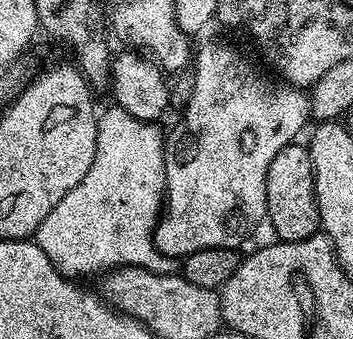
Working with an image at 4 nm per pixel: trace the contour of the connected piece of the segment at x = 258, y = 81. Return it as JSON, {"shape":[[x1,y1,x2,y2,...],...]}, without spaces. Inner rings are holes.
{"shape":[[208,41,195,50,191,73,192,94,188,97,188,106,164,143,164,204,156,230,152,232,156,250,177,259,203,249,240,247,244,236,267,218,266,175,270,163,274,163,274,155,278,155,282,147,293,144,304,124,310,121,310,97,303,88,263,77,242,54,220,41]]}

